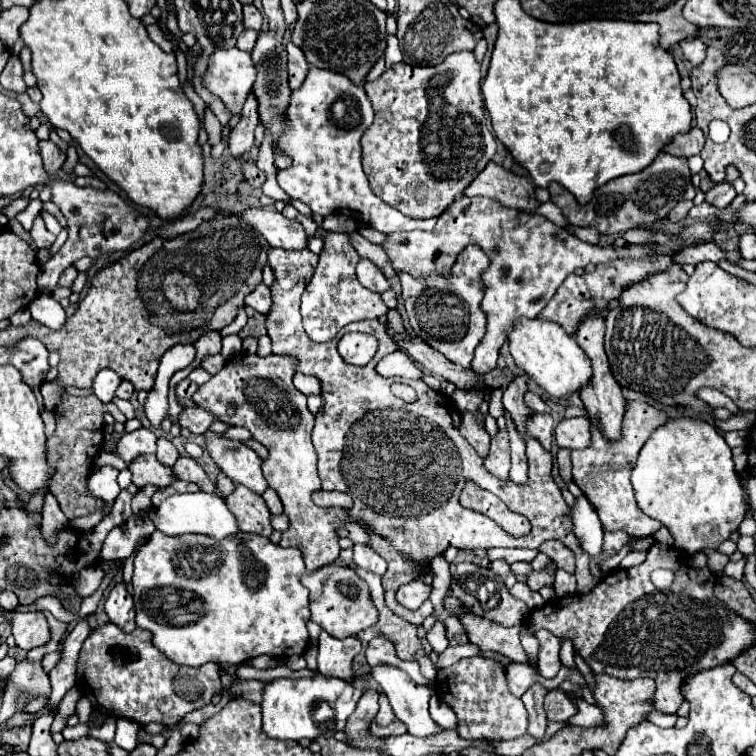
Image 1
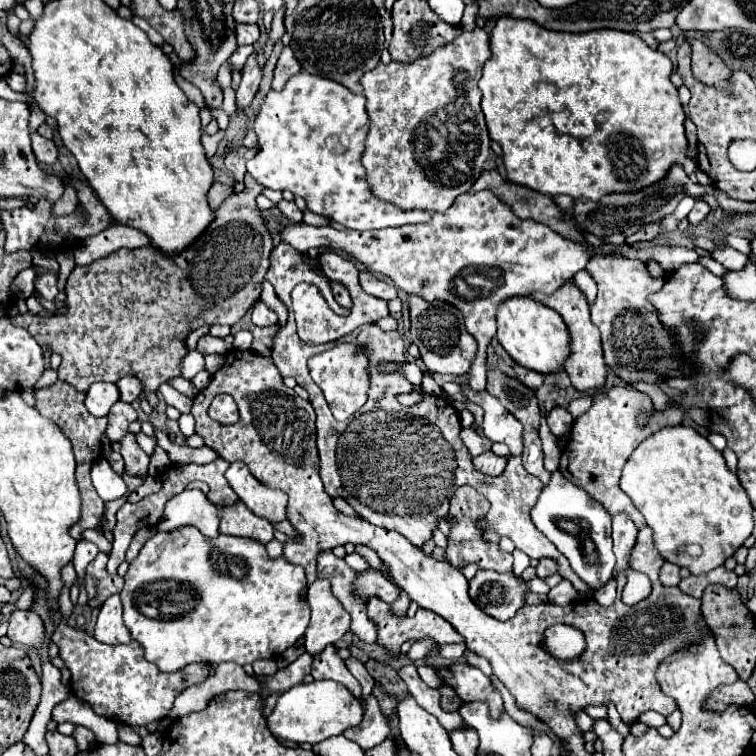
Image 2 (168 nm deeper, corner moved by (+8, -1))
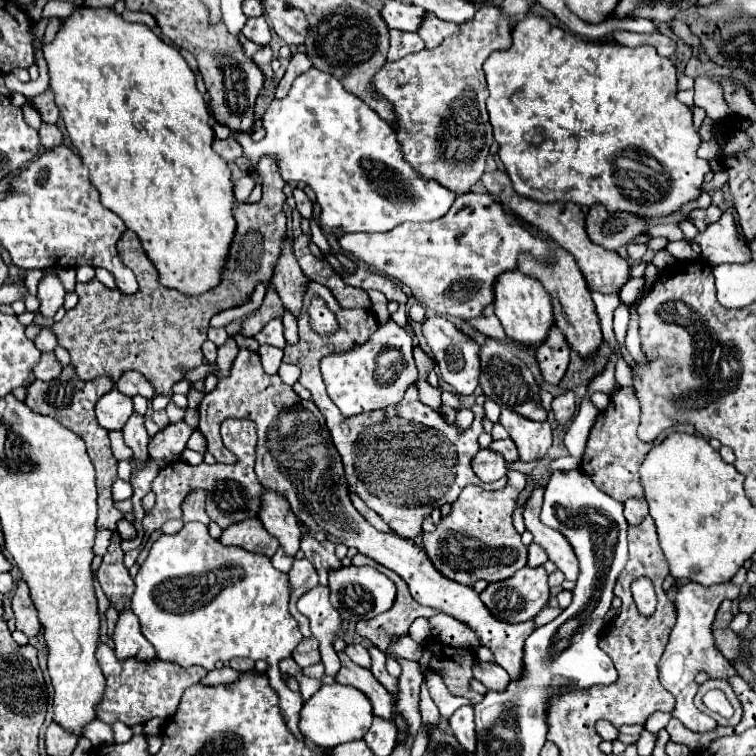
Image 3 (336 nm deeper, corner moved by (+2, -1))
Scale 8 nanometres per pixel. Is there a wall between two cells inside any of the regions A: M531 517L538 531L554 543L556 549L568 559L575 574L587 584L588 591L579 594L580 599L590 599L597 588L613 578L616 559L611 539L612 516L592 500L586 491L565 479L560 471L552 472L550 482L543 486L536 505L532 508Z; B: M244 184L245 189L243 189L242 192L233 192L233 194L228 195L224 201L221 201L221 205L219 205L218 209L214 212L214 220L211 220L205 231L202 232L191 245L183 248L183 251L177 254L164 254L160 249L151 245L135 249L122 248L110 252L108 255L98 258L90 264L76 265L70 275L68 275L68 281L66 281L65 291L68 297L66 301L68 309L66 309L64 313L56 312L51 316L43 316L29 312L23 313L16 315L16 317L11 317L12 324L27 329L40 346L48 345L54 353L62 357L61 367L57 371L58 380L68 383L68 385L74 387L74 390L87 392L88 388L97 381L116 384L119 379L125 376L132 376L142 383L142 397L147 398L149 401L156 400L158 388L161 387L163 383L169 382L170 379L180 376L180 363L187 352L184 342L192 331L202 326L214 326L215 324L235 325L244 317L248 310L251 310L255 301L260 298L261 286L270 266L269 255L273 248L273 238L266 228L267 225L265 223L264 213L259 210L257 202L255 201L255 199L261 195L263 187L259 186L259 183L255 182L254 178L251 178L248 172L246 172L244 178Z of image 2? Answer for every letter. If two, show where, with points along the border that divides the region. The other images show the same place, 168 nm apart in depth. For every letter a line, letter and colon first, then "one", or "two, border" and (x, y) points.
A: one
B: one

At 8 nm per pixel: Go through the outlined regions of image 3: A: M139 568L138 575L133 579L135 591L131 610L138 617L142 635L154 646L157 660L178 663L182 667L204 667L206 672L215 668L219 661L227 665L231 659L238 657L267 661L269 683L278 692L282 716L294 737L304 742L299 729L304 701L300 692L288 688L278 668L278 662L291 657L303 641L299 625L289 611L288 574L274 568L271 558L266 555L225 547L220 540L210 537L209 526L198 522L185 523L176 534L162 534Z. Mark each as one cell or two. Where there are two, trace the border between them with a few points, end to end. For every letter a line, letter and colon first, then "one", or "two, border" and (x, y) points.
A: one

